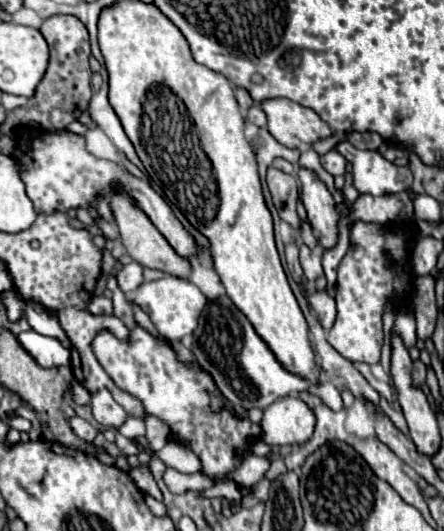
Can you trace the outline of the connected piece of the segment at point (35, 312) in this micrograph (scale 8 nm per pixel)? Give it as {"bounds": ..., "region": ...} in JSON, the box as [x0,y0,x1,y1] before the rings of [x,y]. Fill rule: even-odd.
{"bounds":[22,301,70,349],"region":[[[22,301],[24,307],[26,307],[26,319],[28,319],[28,325],[40,333],[40,335],[46,335],[46,337],[54,337],[58,339],[66,349],[70,349],[70,341],[66,337],[66,333],[62,331],[62,327],[58,325],[58,319],[56,315],[48,313],[46,309],[42,309],[40,305],[34,305],[32,301]]]}

